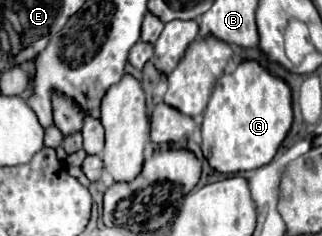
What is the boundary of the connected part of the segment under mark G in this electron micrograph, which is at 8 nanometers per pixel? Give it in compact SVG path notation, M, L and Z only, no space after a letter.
M243 61L231 75L223 75L209 99L201 125L201 151L219 173L241 173L273 161L293 121L291 89L255 61Z

